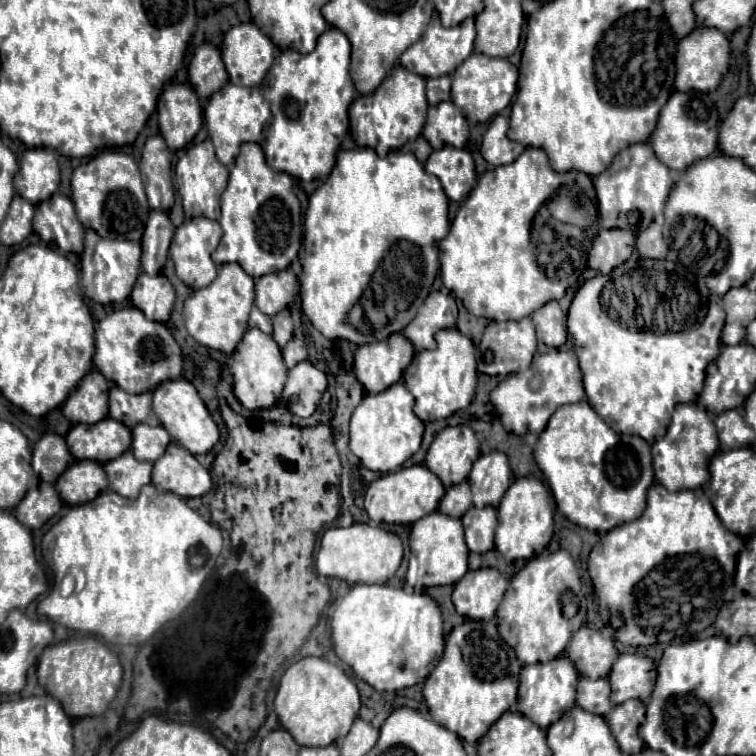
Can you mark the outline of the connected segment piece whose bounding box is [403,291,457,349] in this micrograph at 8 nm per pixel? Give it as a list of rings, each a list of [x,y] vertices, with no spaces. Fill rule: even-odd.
[[[431,291],[425,303],[419,307],[415,319],[407,325],[403,335],[415,345],[415,349],[433,349],[433,335],[439,329],[455,327],[457,303],[453,295],[443,291]]]

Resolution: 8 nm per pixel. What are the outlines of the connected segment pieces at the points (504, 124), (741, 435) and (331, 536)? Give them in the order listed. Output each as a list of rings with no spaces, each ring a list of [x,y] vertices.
[[[497,115],[491,123],[487,133],[483,135],[481,143],[481,155],[491,165],[507,165],[515,159],[513,155],[513,143],[507,139],[509,119],[503,115]]]
[[[739,409],[723,411],[715,419],[715,427],[719,433],[719,443],[721,449],[741,449],[741,447],[751,447],[755,435],[751,433],[751,427],[745,423],[745,417]]]
[[[353,523],[351,527],[331,527],[321,537],[321,547],[315,557],[317,573],[323,577],[337,577],[349,585],[357,583],[387,583],[399,569],[403,559],[401,539],[381,527],[367,523]]]

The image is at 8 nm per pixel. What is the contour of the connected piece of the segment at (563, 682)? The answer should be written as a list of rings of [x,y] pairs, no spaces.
[[[555,657],[547,663],[535,663],[525,665],[521,669],[521,683],[519,683],[519,697],[517,697],[517,709],[535,721],[541,729],[547,729],[553,725],[563,713],[575,707],[575,685],[579,681],[579,673],[575,665],[571,665],[569,657]]]

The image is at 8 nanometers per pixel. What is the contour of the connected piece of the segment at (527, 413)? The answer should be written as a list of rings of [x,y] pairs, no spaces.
[[[553,349],[543,355],[535,355],[529,369],[513,373],[507,379],[503,379],[491,391],[489,397],[495,411],[499,413],[503,427],[509,433],[513,435],[537,433],[539,435],[557,407],[585,399],[583,375],[577,363],[577,355],[573,351],[559,351],[559,349]]]

